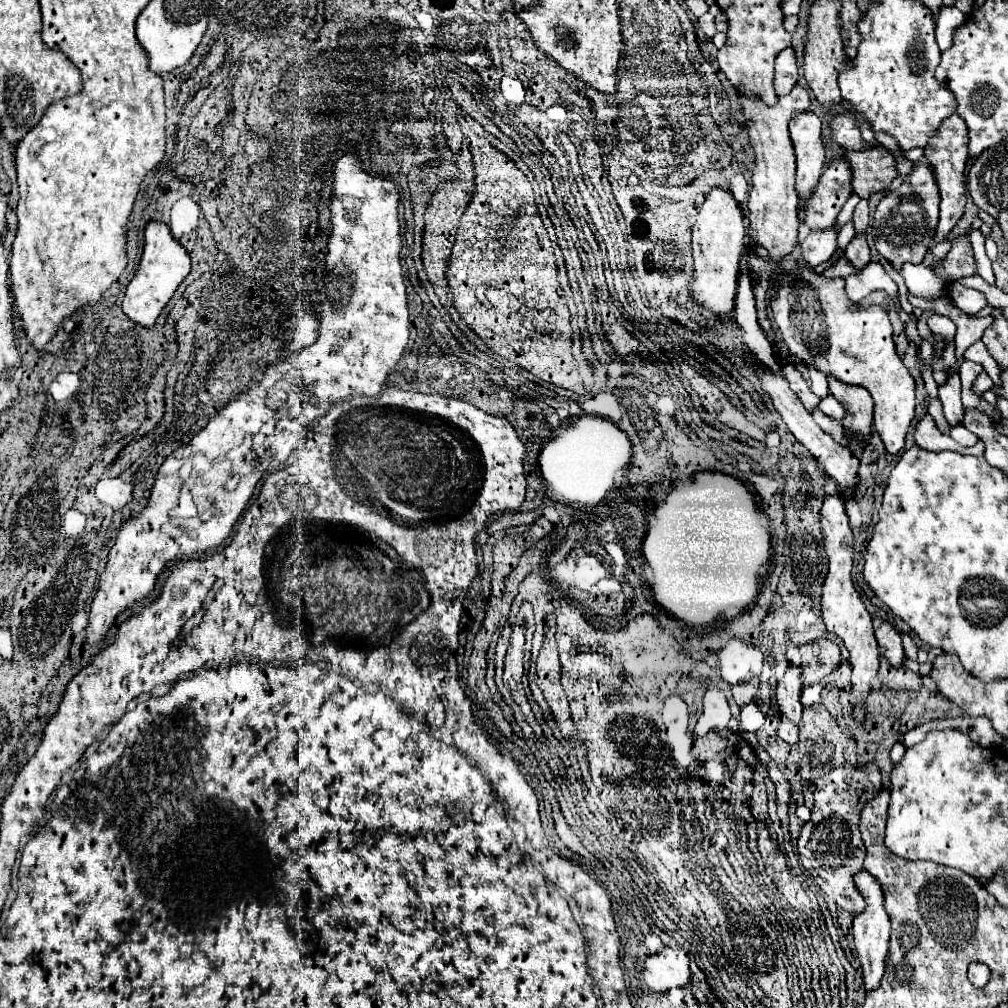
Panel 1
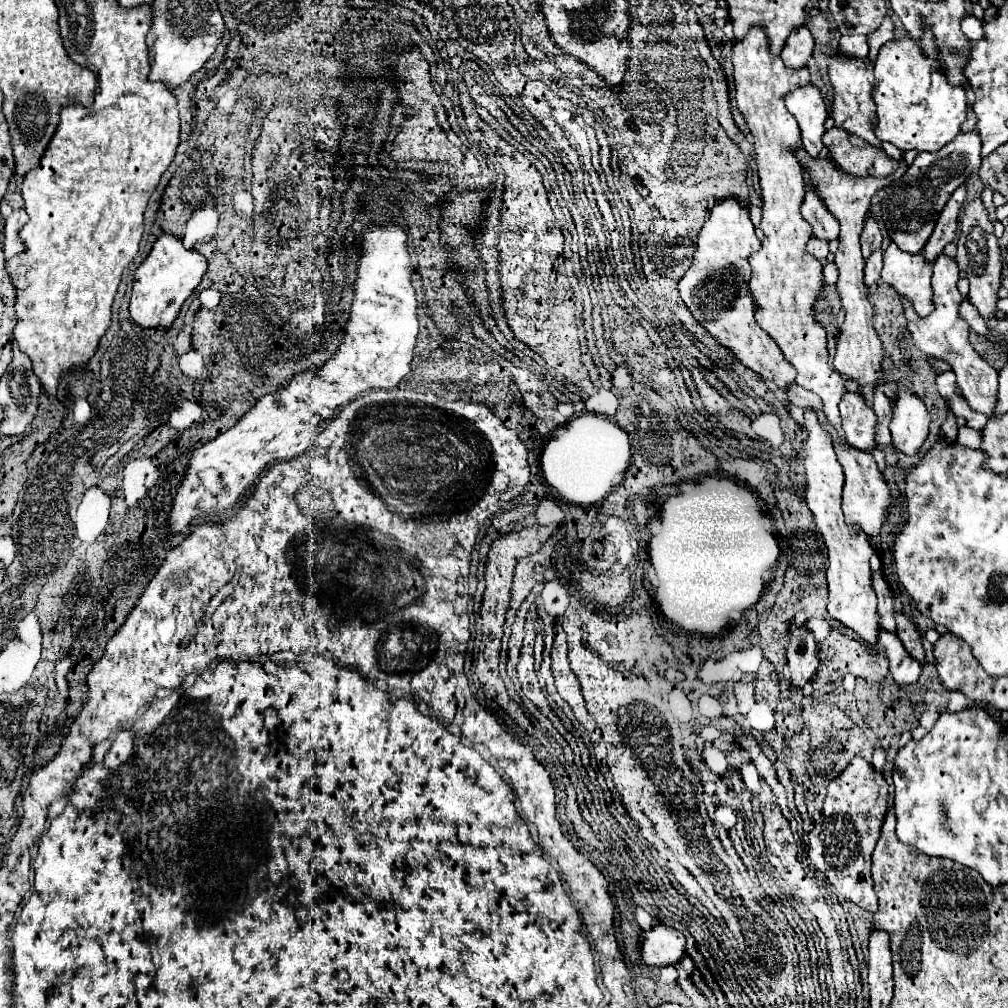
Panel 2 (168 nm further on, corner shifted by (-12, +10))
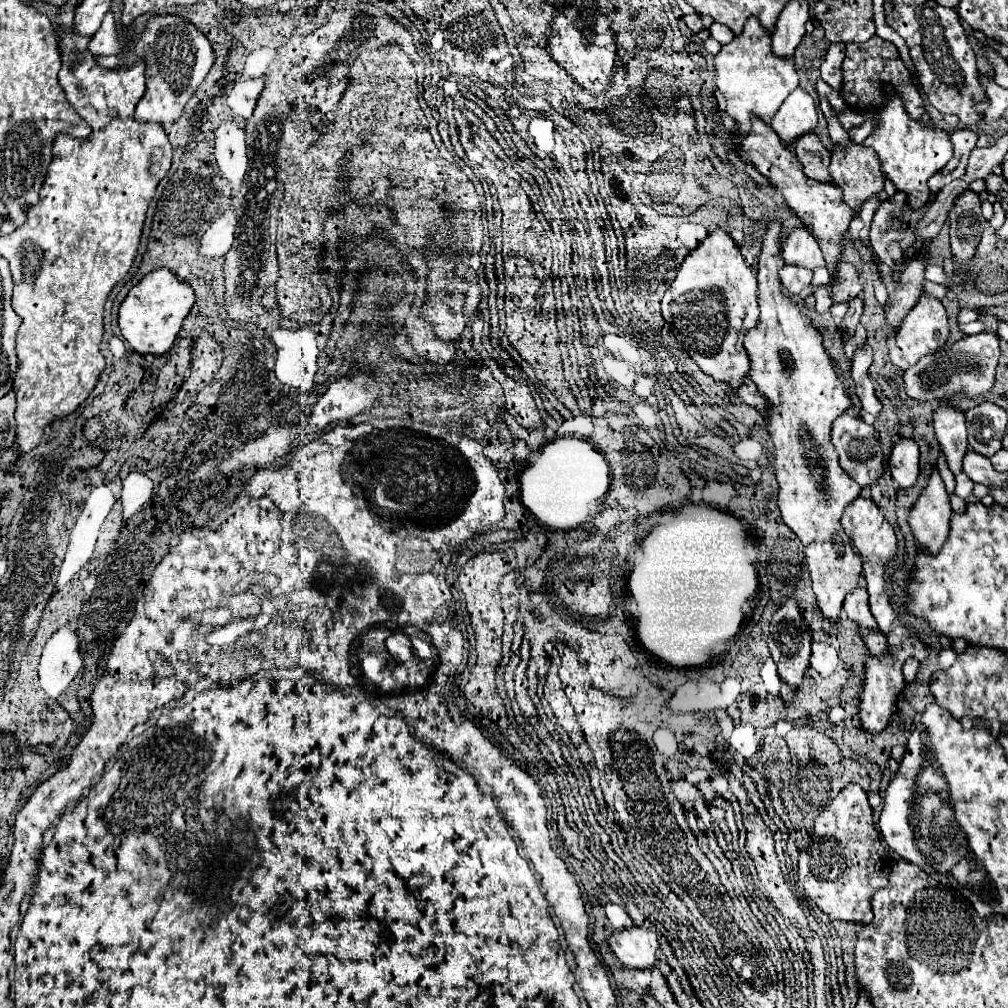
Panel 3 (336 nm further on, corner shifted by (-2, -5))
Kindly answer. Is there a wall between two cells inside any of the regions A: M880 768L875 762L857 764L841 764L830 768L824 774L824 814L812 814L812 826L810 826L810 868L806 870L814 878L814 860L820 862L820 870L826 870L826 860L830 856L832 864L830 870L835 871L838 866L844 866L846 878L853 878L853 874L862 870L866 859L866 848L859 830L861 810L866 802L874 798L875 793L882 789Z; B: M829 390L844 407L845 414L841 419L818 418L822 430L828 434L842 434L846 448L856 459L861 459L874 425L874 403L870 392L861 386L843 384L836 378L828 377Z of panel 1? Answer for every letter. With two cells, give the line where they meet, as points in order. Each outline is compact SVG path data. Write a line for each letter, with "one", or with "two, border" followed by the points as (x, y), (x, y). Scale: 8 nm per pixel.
A: one
B: one

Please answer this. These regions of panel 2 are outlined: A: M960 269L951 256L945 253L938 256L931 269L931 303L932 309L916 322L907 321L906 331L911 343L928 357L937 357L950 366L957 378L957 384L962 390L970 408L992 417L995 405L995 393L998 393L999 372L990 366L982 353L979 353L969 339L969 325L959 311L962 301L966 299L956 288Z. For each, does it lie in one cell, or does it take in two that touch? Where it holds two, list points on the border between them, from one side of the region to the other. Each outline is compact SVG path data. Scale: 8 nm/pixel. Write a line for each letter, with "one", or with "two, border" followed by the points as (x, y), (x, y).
A: one

